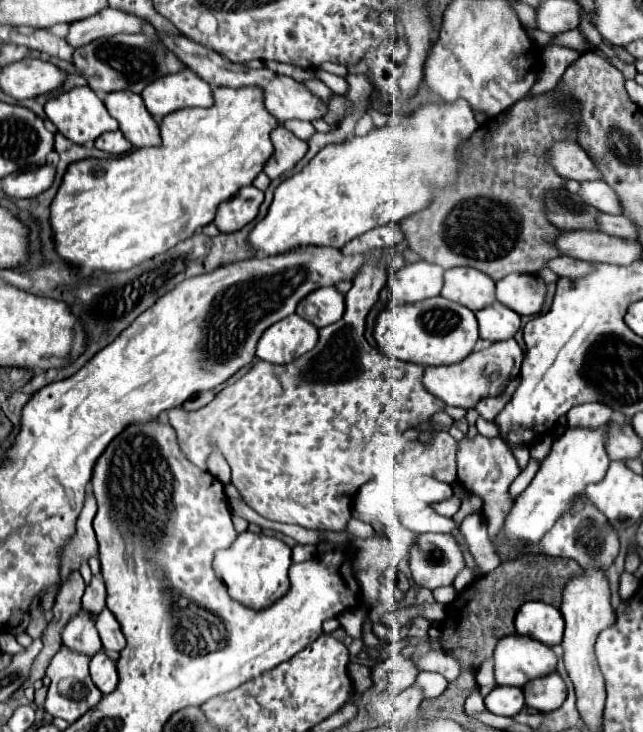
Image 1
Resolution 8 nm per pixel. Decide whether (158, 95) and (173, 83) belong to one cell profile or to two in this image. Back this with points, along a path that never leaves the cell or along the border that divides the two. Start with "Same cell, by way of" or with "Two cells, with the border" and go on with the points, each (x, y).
Same cell, by way of (161, 94)

